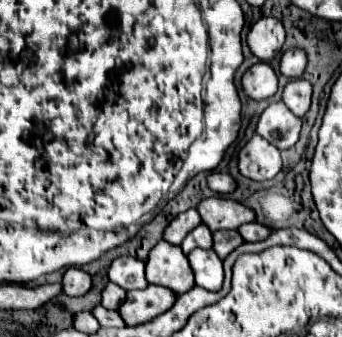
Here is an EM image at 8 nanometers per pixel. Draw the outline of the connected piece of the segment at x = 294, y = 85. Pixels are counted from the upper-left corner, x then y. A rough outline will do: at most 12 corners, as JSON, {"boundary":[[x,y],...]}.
{"boundary":[[302,79],[290,81],[282,101],[294,115],[310,109],[312,85]]}

